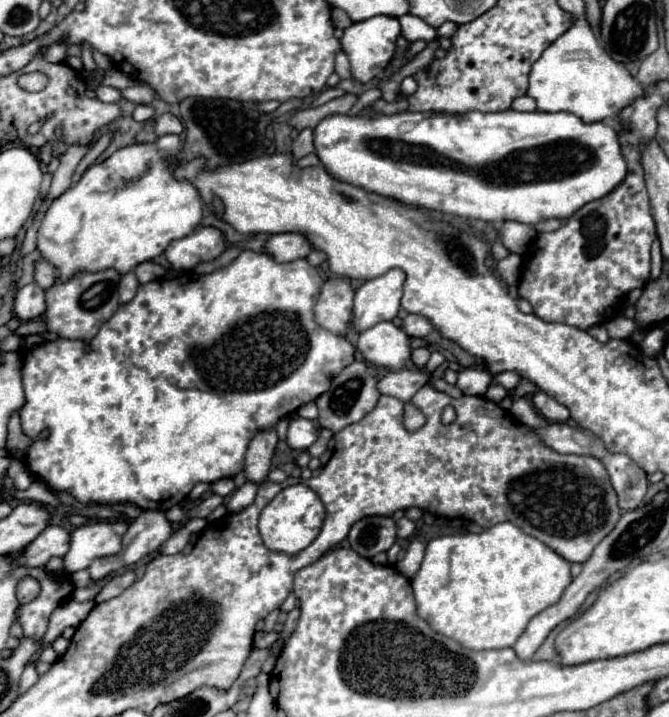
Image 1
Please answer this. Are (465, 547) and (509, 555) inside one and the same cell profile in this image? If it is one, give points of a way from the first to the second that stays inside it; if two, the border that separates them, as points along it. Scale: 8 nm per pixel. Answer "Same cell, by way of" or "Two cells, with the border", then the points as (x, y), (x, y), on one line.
Same cell, by way of (484, 561), (490, 570)

